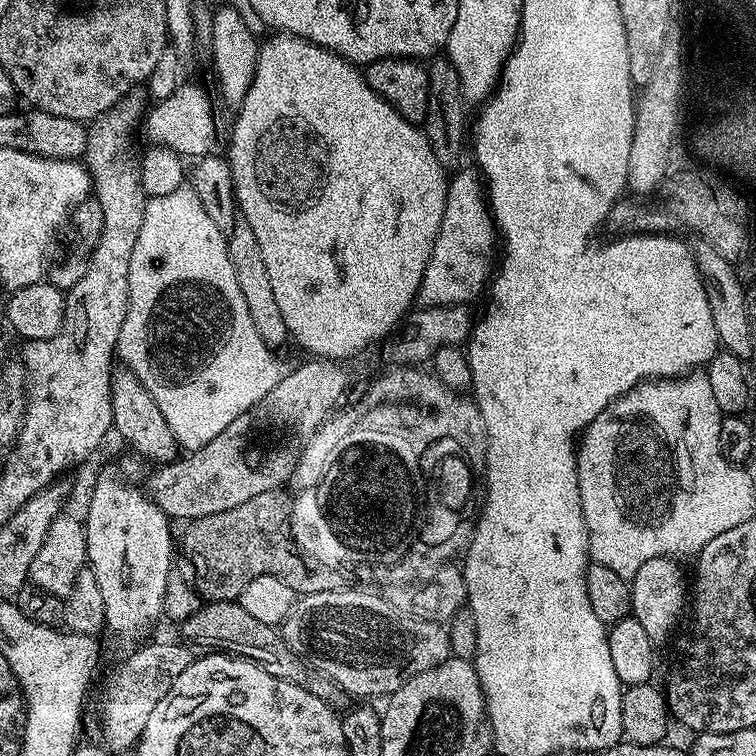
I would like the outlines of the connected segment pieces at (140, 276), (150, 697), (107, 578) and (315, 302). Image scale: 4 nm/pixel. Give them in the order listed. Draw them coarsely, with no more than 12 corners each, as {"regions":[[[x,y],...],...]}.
{"regions":[[[153,196],[118,356],[177,445],[282,375],[225,233]],[[148,644],[104,688],[103,743],[135,749],[154,706],[193,662]],[[100,472],[84,533],[107,631],[143,641],[166,612],[172,528]],[[272,34],[226,159],[289,337],[337,362],[420,291],[427,136]]]}

